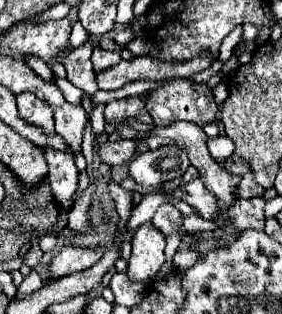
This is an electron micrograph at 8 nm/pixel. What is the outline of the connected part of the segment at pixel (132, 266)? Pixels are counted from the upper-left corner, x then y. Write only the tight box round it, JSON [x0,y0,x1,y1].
[127,221,165,281]

